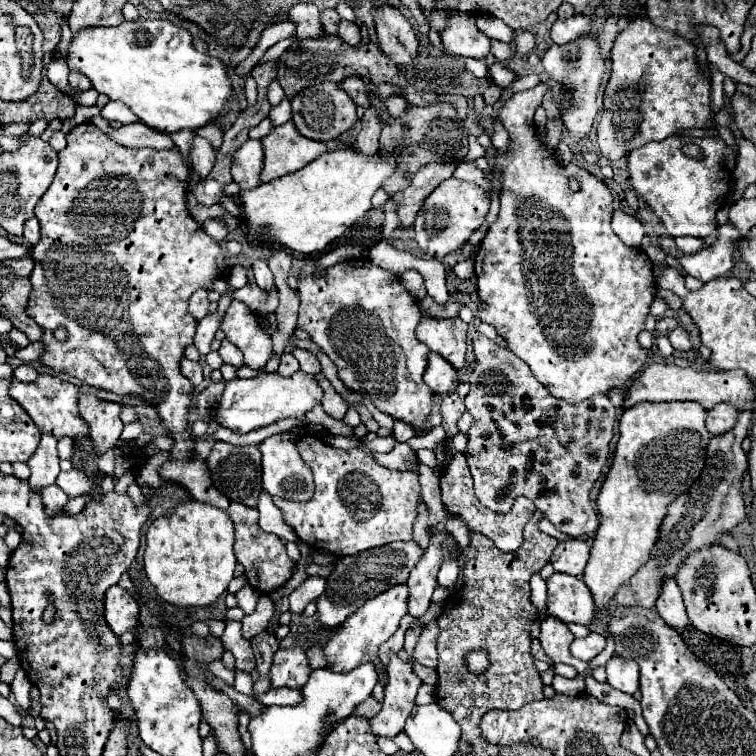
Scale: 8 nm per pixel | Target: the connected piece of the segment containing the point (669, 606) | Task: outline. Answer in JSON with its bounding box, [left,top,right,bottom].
[655,580,691,632]

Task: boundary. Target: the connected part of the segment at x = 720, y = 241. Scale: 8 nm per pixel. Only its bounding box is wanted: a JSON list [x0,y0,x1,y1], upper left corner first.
[677,222,743,282]

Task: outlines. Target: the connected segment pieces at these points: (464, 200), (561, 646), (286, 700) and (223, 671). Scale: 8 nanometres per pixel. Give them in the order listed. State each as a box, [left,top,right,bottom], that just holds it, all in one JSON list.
[[415,178,489,258],[539,616,587,674],[257,688,301,706],[209,660,235,686]]

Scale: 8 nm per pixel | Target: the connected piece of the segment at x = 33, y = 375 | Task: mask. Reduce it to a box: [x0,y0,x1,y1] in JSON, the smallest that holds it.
[15,364,37,382]

